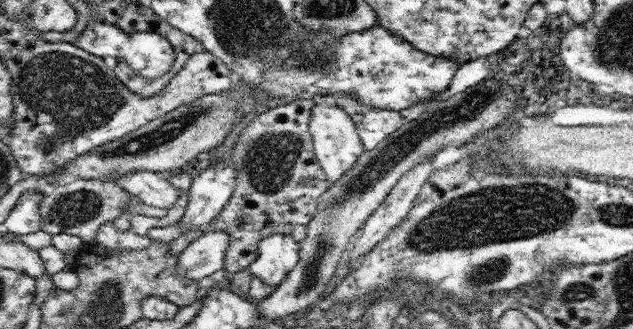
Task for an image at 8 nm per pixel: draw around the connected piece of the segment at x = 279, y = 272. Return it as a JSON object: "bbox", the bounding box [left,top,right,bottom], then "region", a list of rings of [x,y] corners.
{"bbox":[249,234,299,288],"region":[[[273,234],[257,244],[257,258],[249,271],[263,282],[278,288],[299,261],[299,242],[291,235]]]}

